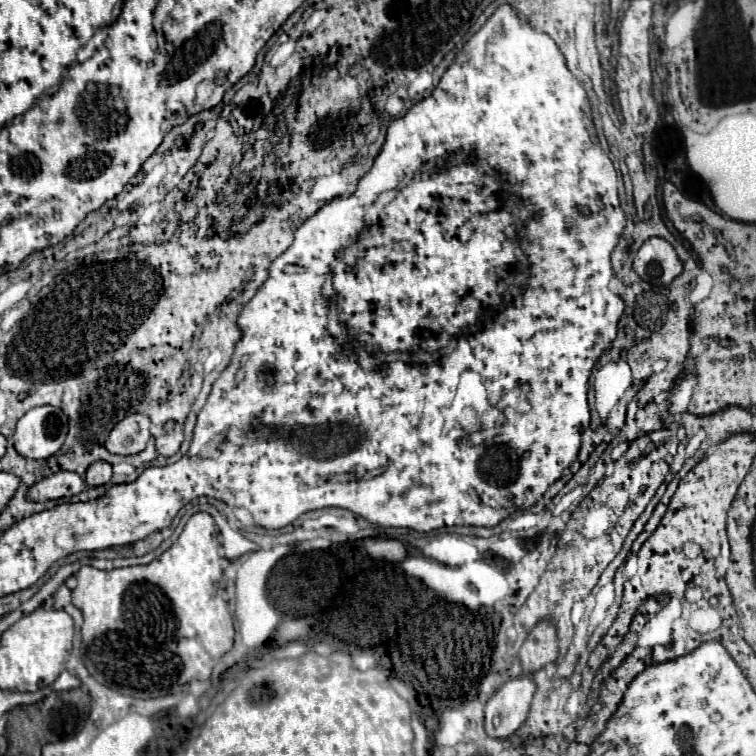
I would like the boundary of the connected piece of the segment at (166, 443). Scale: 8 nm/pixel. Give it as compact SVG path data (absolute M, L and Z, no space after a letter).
M166 422L162 434L156 438L156 450L158 450L158 454L162 454L166 458L174 456L180 450L182 438L184 438L182 424L178 424L178 422Z

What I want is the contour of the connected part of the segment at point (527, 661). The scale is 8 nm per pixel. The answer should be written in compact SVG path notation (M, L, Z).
M550 622L538 624L520 648L522 672L532 674L558 658L558 636Z

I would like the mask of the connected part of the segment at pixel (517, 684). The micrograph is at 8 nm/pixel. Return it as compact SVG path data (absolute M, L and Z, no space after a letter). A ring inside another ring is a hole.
M530 676L508 680L486 704L486 734L498 740L510 738L524 724L534 690L536 686Z

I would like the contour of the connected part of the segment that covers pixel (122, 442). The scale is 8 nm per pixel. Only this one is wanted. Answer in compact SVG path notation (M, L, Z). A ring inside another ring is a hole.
M130 414L112 428L106 450L110 454L138 454L146 448L150 436L150 418L146 414Z

